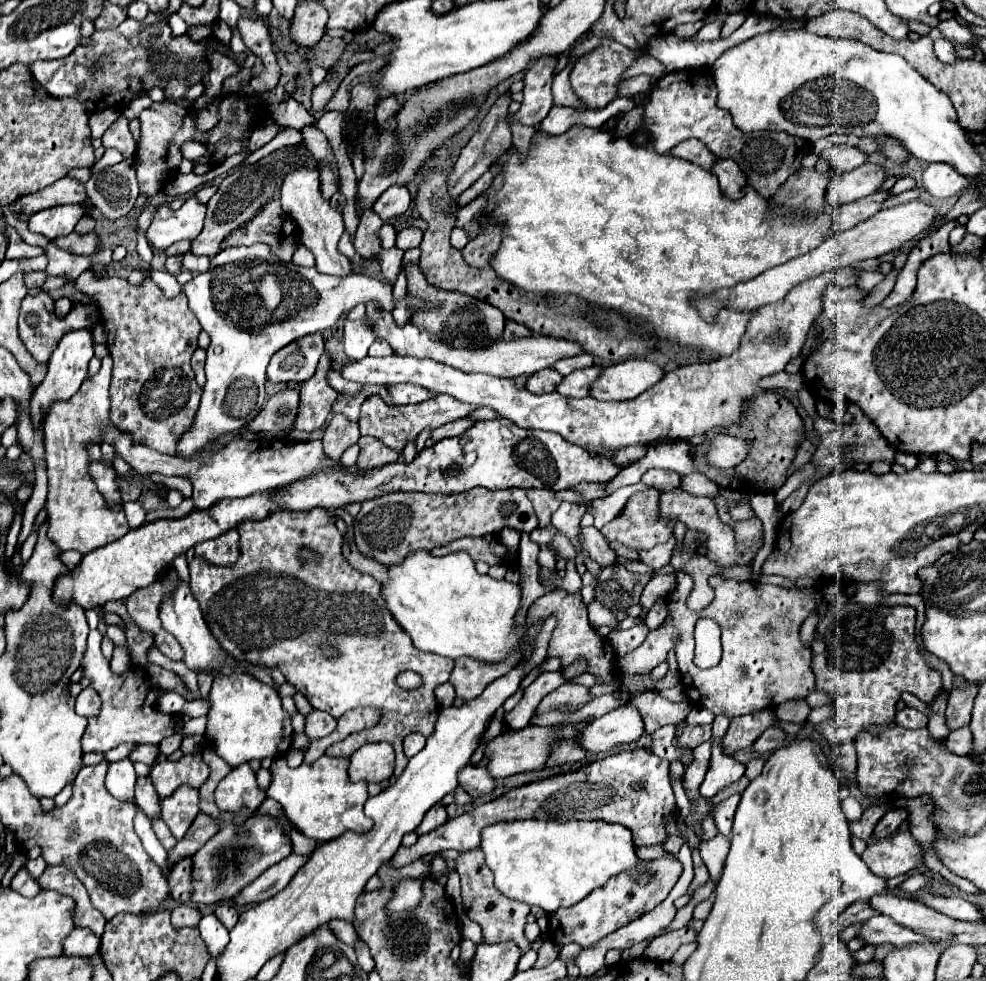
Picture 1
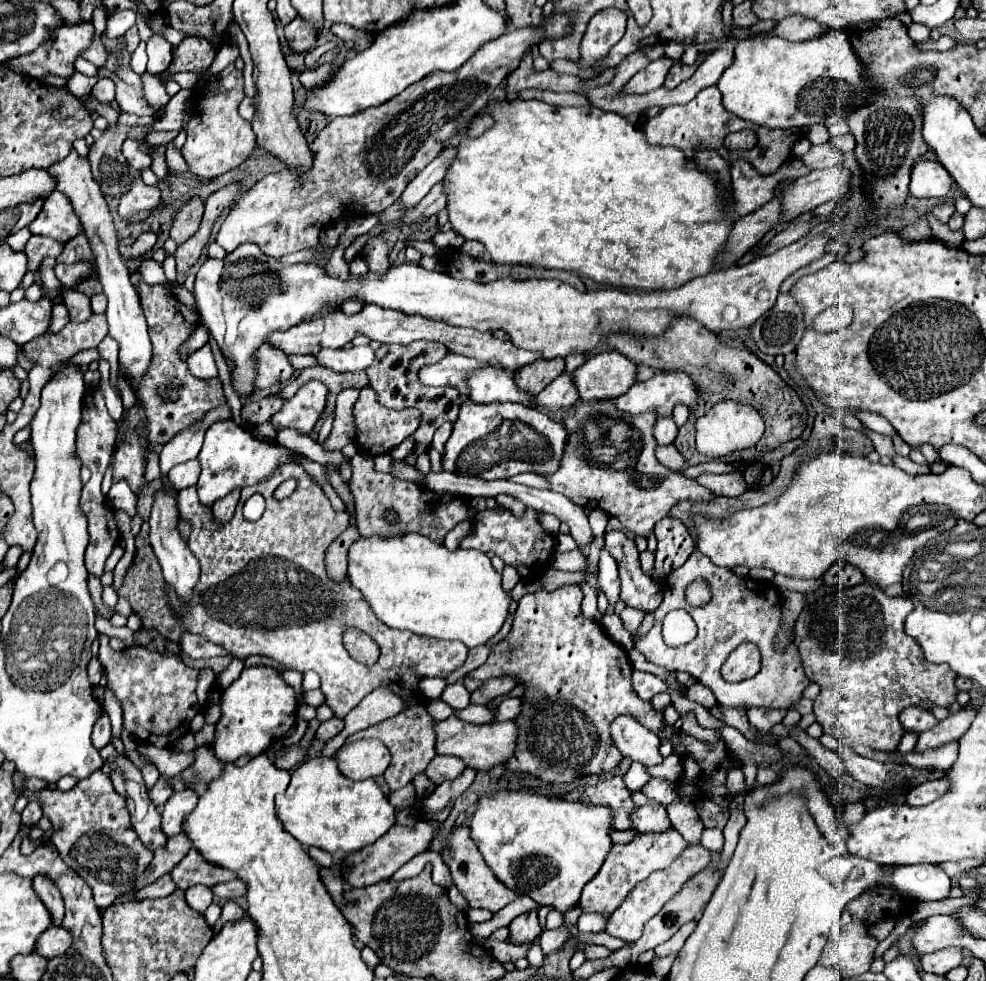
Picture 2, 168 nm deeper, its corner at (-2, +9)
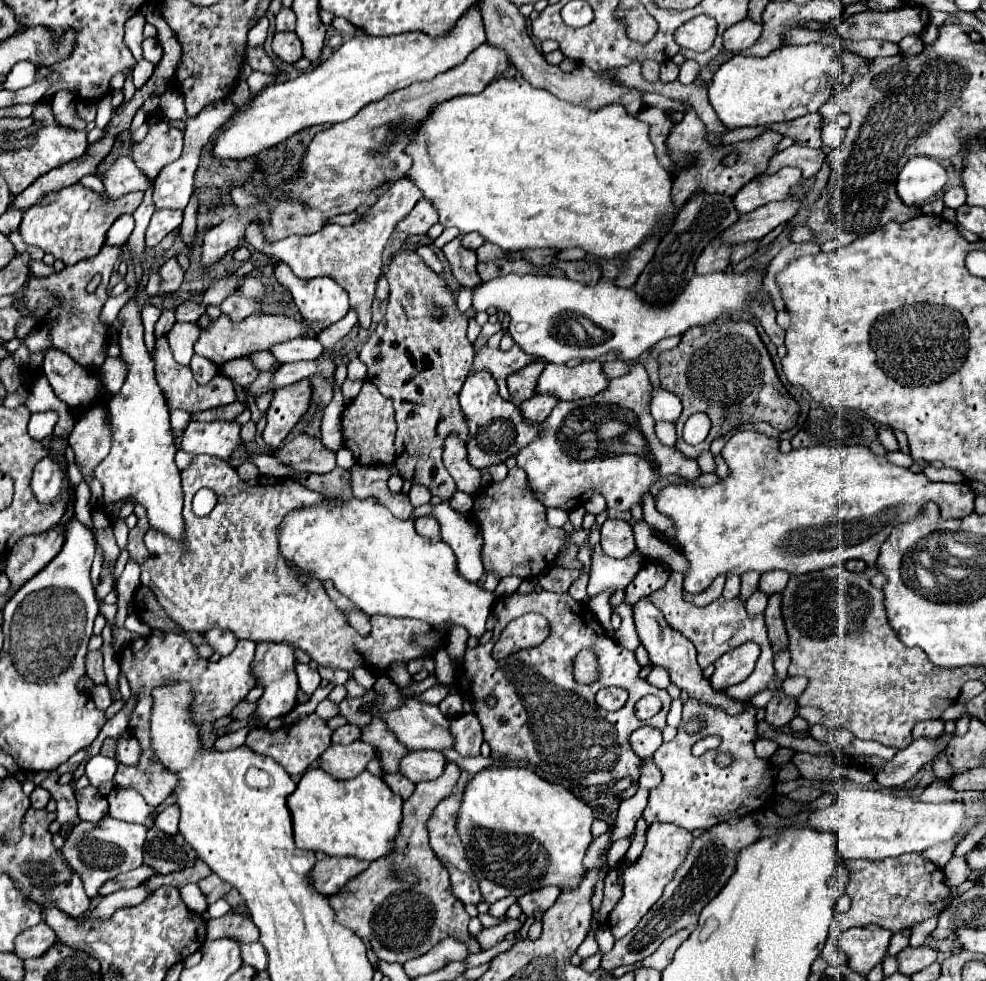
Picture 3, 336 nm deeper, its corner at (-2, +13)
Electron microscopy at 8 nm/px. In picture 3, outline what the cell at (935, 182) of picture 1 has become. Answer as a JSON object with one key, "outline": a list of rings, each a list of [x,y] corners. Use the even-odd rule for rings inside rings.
{"outline":[[[914,156],[898,174],[896,190],[904,204],[916,206],[936,196],[946,184],[944,166],[928,156]]]}

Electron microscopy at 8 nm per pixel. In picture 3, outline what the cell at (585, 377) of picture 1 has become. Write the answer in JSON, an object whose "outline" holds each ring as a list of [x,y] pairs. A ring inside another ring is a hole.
{"outline":[[[536,394],[530,400],[524,400],[520,404],[522,414],[526,414],[526,418],[530,418],[530,422],[544,422],[550,412],[556,408],[558,398],[552,394]]]}

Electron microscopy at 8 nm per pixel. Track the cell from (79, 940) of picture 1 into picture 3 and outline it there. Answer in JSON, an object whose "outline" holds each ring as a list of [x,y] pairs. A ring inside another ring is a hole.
{"outline":[[[40,922],[38,926],[32,926],[30,930],[22,932],[18,938],[16,938],[16,954],[20,958],[34,958],[34,956],[42,956],[52,944],[56,942],[56,934],[54,930],[46,924],[46,922]]]}

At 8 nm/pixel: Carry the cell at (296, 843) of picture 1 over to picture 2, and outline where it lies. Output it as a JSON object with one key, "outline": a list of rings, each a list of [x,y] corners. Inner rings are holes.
{"outline":[[[308,848],[310,850],[310,856],[322,866],[322,868],[330,868],[332,864],[334,864],[334,860],[332,860],[332,856],[328,854],[328,852],[324,852],[324,850],[320,850],[320,848]]]}

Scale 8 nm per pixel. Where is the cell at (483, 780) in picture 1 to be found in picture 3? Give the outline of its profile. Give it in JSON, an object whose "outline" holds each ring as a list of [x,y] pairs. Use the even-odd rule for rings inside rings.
{"outline":[[[420,750],[420,752],[410,752],[408,758],[402,758],[400,772],[412,780],[412,782],[422,782],[422,780],[434,780],[438,774],[442,774],[446,766],[446,756],[432,752],[432,750]]]}

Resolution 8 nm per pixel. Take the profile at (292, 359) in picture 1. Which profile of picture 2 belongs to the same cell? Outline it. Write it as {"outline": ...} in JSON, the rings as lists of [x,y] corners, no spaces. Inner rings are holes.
{"outline":[[[262,344],[262,350],[258,350],[258,354],[254,354],[254,358],[256,358],[256,366],[258,366],[254,386],[258,386],[258,388],[282,384],[294,372],[294,368],[288,364],[288,356],[282,350],[272,348],[270,344]]]}

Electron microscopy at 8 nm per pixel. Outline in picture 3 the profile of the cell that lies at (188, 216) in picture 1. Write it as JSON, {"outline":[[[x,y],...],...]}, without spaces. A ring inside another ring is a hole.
{"outline":[[[122,156],[118,158],[112,168],[108,172],[104,172],[104,176],[100,176],[106,192],[110,198],[118,200],[130,192],[146,192],[152,182],[150,178],[146,178],[146,174],[142,174],[142,170],[138,170],[138,166],[134,164],[134,160],[130,156]]]}

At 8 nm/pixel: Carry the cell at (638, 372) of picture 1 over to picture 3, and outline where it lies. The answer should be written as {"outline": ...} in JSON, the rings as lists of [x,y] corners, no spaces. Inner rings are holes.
{"outline":[[[584,360],[574,368],[564,364],[548,364],[538,380],[536,392],[554,394],[560,400],[578,400],[604,392],[608,382],[610,380],[602,370],[602,362],[598,360]]]}

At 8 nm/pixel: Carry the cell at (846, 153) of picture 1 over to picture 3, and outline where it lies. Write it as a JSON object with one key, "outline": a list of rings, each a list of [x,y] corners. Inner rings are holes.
{"outline":[[[798,144],[798,146],[790,146],[778,152],[776,158],[770,160],[770,166],[766,172],[776,172],[778,168],[784,168],[784,166],[796,166],[802,170],[802,176],[808,178],[808,176],[818,174],[824,160],[826,160],[826,154],[822,150],[812,150],[808,146]]]}

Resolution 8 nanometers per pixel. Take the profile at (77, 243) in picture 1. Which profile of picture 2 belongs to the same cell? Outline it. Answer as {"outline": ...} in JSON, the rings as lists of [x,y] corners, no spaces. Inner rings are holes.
{"outline":[[[32,236],[28,242],[26,242],[26,256],[28,256],[28,270],[34,272],[40,268],[42,260],[46,256],[58,256],[62,252],[62,244],[58,244],[56,240],[52,238],[46,238],[46,236]]]}

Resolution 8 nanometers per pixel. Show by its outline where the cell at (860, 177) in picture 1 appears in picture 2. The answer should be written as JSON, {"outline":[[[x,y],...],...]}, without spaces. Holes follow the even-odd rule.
{"outline":[[[842,166],[812,170],[806,176],[794,180],[794,184],[782,196],[782,222],[796,220],[804,212],[812,212],[816,206],[842,198],[848,192],[850,172]]]}

